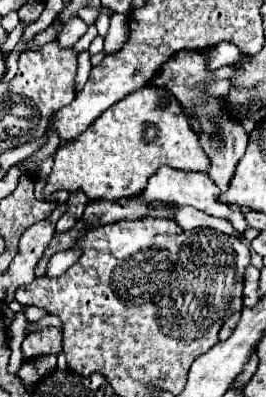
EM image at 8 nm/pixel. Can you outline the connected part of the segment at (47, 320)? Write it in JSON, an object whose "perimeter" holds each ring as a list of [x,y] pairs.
{"perimeter":[[[47,315],[47,317],[43,317],[43,319],[37,321],[37,323],[29,323],[29,327],[25,329],[25,335],[27,335],[29,331],[47,329],[47,327],[57,327],[57,329],[61,329],[61,321],[59,321],[59,317],[55,317],[55,315]]]}

